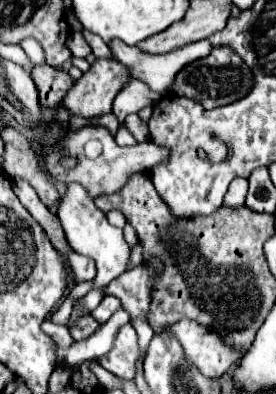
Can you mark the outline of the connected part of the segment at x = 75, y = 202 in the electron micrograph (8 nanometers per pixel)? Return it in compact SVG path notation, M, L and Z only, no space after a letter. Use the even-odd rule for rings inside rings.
M70 183L66 187L66 195L60 201L60 207L58 207L58 219L60 219L62 227L64 227L64 233L66 233L66 239L68 239L70 247L76 253L80 253L80 255L86 255L86 257L94 259L96 269L98 269L94 281L76 284L65 297L64 303L52 313L50 321L56 323L56 325L64 325L66 327L68 321L70 321L68 315L70 315L70 311L73 309L74 301L82 298L91 290L96 289L96 287L108 285L110 281L114 281L116 277L120 277L128 269L130 247L128 247L126 239L124 239L122 229L108 223L106 215L94 205L94 201L88 197L88 193L84 191L84 187L78 185L78 183Z

